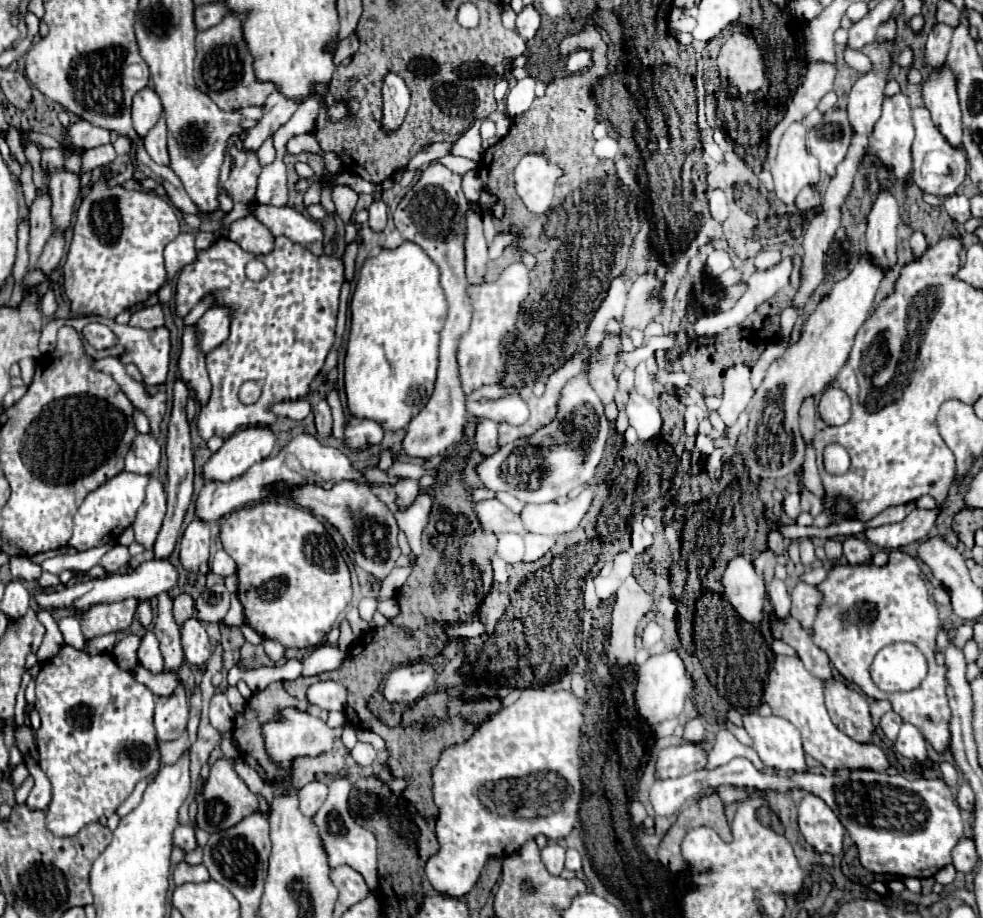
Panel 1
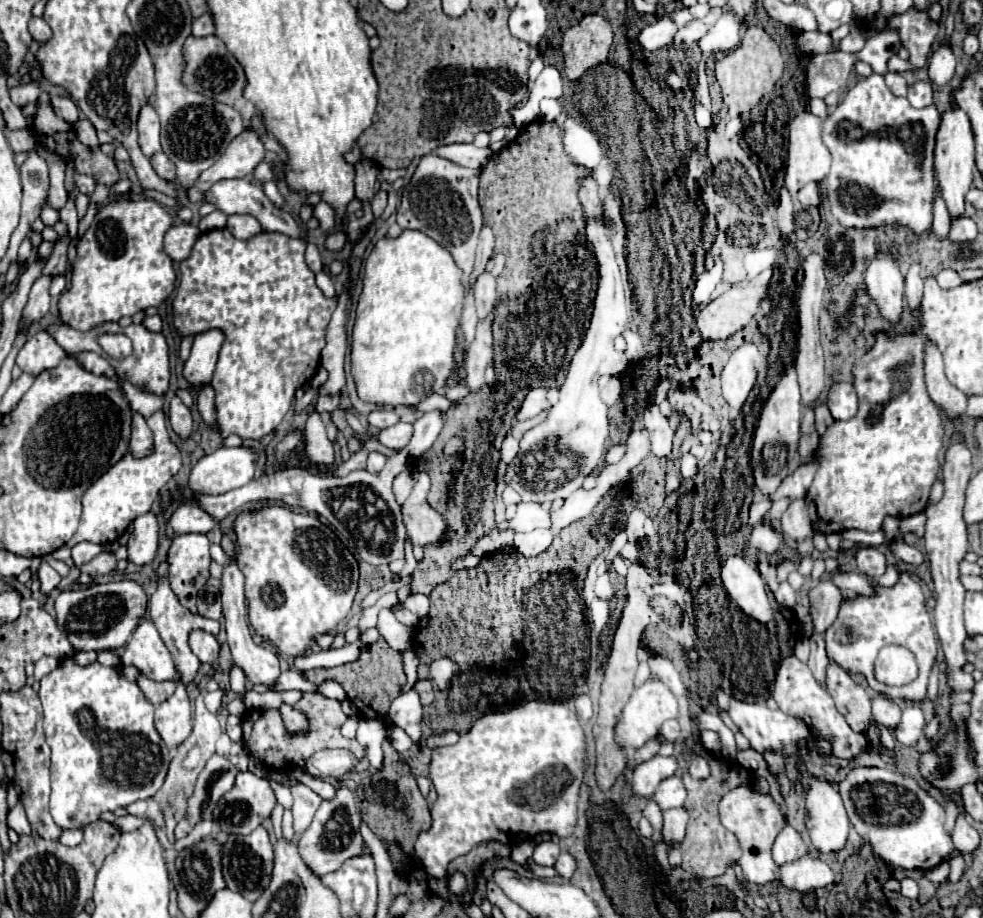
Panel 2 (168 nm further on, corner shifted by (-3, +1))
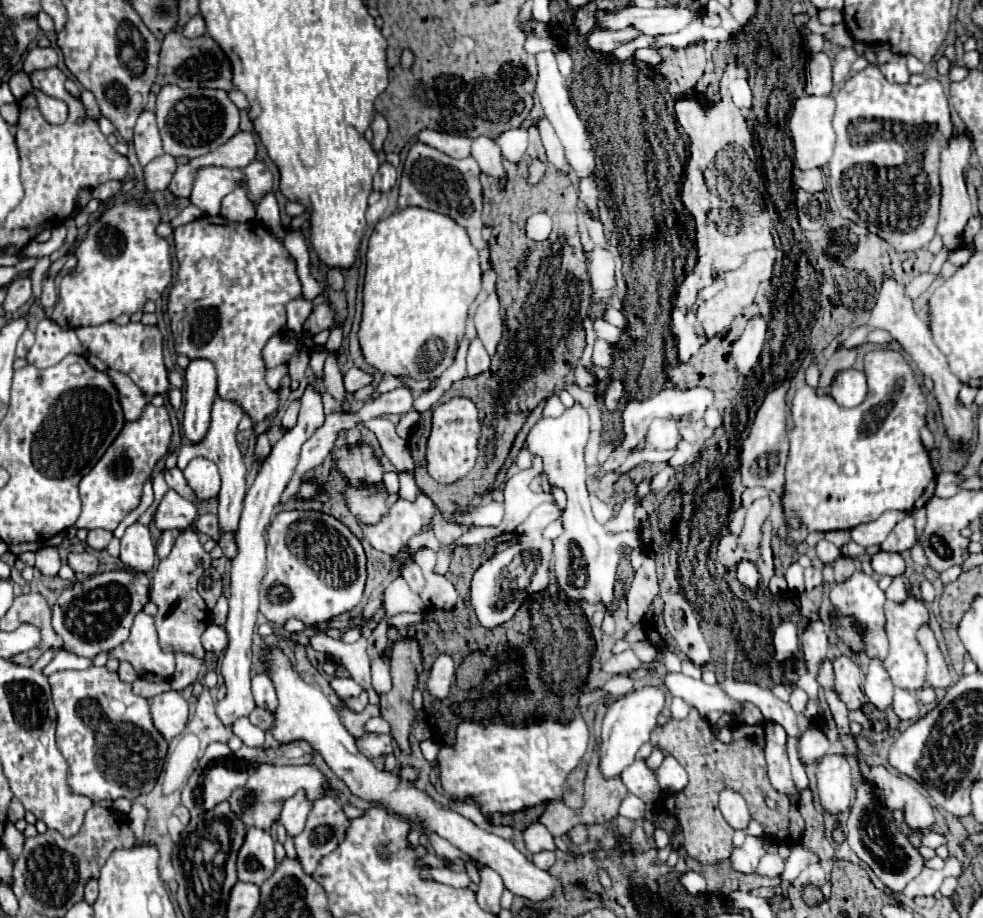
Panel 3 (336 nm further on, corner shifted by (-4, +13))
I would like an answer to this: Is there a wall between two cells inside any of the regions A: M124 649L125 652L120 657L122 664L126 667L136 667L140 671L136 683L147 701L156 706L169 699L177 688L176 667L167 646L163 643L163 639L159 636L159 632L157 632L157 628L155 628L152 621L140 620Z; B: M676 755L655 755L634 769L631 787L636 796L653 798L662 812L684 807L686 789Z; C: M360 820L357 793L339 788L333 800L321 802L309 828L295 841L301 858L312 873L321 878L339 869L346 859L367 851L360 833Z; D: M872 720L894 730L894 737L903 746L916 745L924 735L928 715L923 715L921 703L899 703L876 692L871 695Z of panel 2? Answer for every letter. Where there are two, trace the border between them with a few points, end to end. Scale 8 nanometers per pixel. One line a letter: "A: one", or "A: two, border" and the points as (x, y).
A: two, border (140, 674), (142, 673), (157, 681), (175, 681)
B: two, border (679, 773), (667, 776), (656, 787), (653, 797)
C: one
D: two, border (903, 705), (900, 710), (899, 721), (894, 730)

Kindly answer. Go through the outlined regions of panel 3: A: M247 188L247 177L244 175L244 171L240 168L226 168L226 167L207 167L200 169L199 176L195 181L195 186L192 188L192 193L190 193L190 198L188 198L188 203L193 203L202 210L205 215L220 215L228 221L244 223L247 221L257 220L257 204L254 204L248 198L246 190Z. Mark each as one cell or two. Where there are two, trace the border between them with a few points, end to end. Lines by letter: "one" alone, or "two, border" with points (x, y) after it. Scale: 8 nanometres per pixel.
A: two, border (243, 188), (236, 188), (221, 201), (219, 214)

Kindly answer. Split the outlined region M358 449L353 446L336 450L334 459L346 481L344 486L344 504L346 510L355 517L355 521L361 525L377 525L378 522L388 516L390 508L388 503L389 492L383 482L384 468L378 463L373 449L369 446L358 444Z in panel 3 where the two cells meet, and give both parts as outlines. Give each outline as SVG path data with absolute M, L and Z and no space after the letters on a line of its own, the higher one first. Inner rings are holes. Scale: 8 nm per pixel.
M358 445L358 449L352 449L353 446L350 446L340 448L333 454L345 481L355 485L383 482L385 469L378 463L373 449Z
M346 482L343 492L345 508L358 524L377 525L390 512L391 507L386 503L389 492L384 482L360 485Z

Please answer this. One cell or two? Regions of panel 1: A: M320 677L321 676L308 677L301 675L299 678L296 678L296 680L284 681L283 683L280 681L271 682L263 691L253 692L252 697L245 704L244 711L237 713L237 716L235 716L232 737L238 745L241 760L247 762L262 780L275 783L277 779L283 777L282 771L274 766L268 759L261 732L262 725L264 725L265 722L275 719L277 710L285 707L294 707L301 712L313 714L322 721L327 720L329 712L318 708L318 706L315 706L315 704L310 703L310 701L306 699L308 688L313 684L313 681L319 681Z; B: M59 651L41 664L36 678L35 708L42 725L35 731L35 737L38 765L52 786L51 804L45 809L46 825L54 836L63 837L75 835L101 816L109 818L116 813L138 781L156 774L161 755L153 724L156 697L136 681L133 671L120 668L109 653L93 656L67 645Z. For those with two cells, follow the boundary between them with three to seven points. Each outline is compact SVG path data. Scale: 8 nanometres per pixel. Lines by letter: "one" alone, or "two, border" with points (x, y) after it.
A: two, border (283, 683), (282, 686), (291, 695), (297, 698), (305, 698)
B: one

